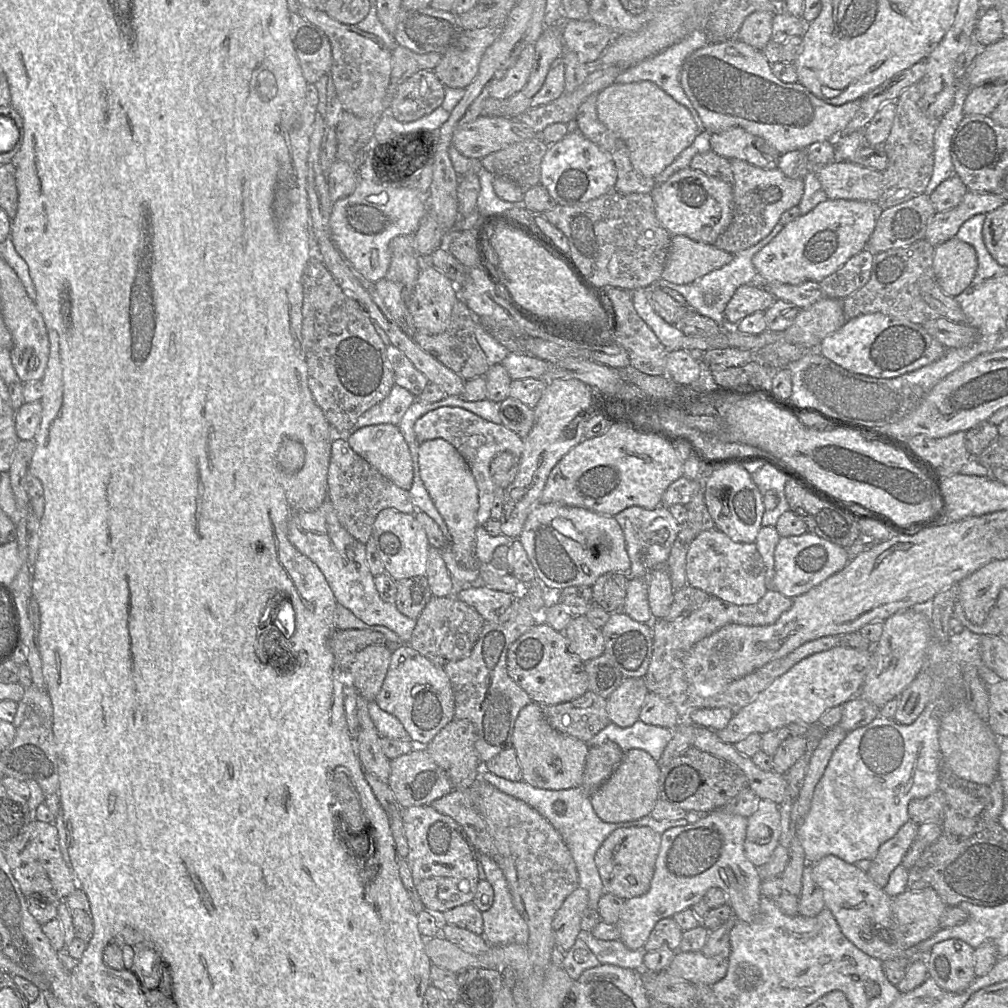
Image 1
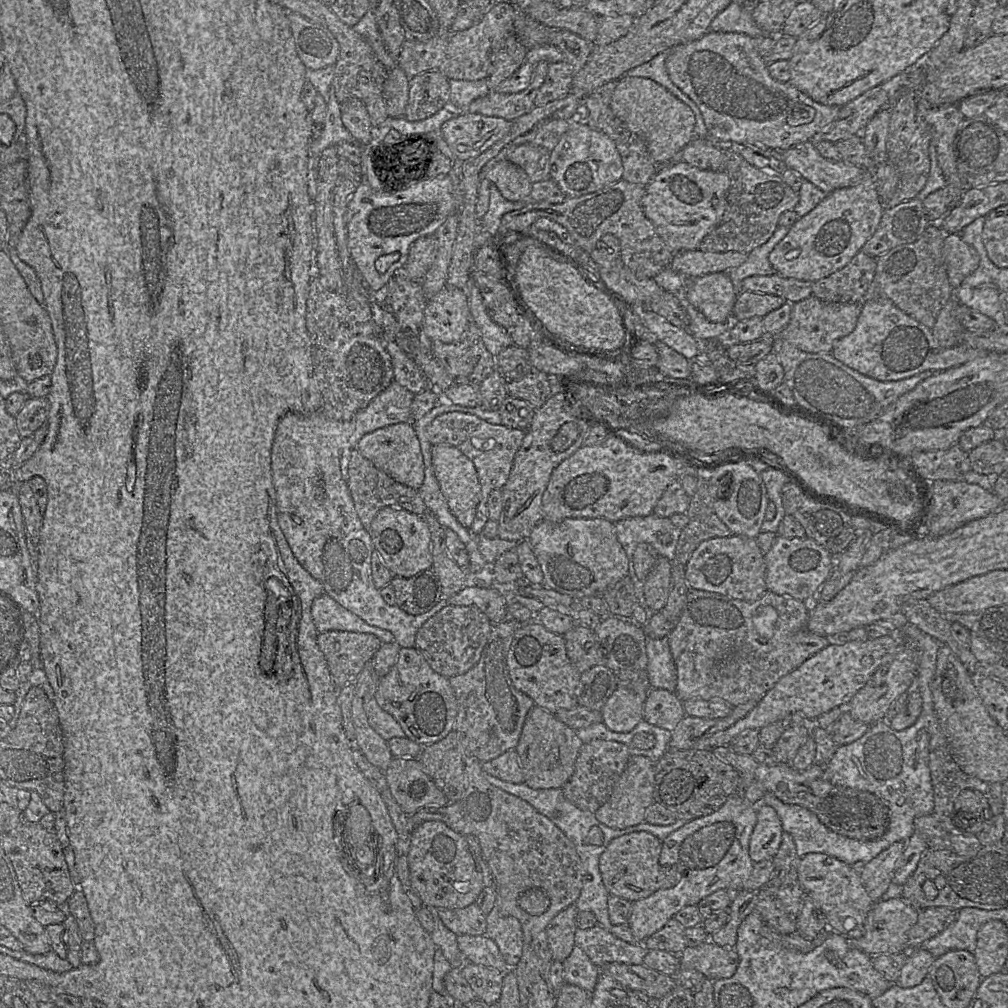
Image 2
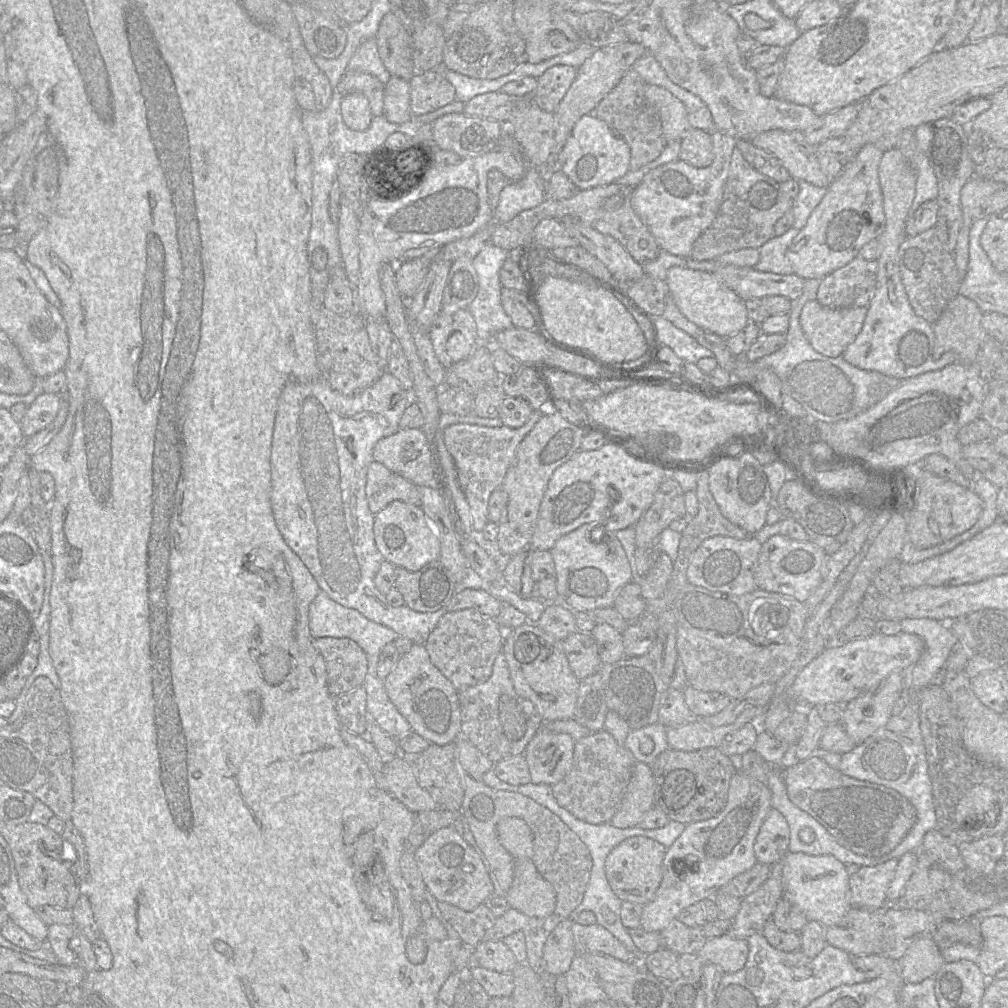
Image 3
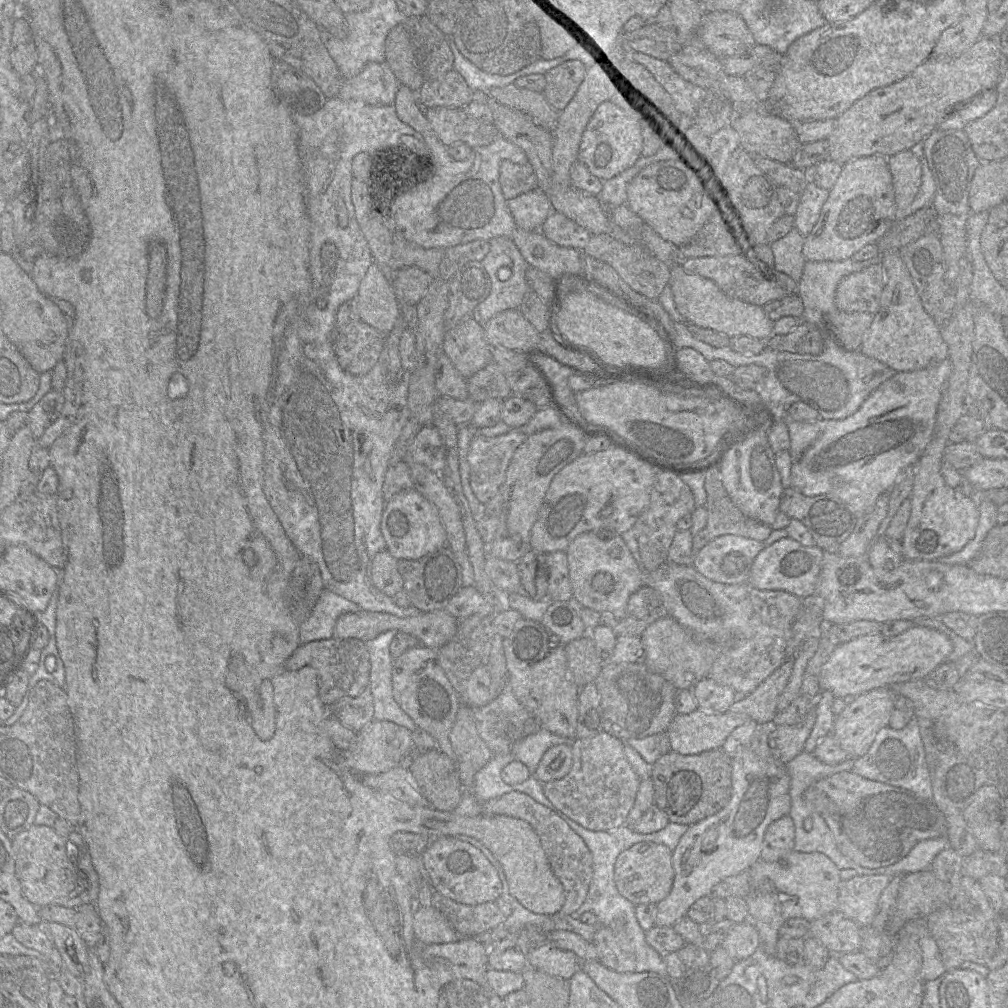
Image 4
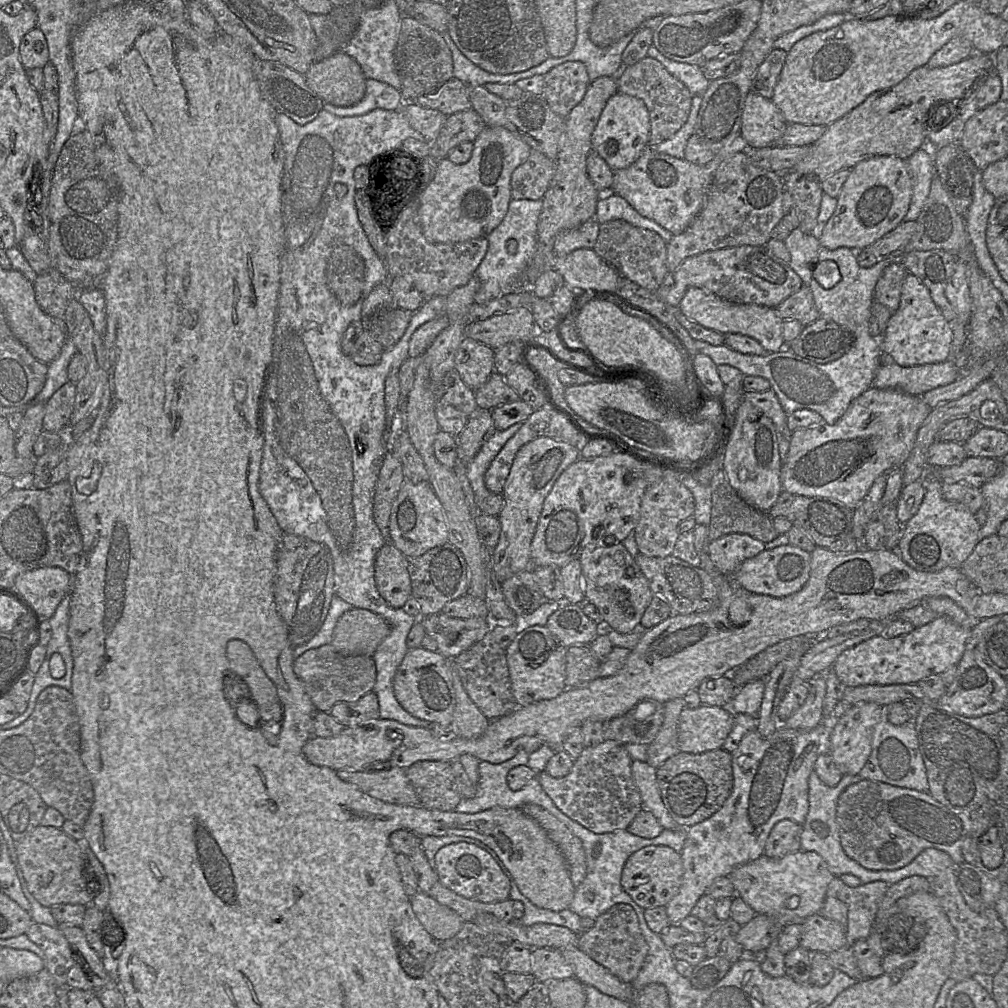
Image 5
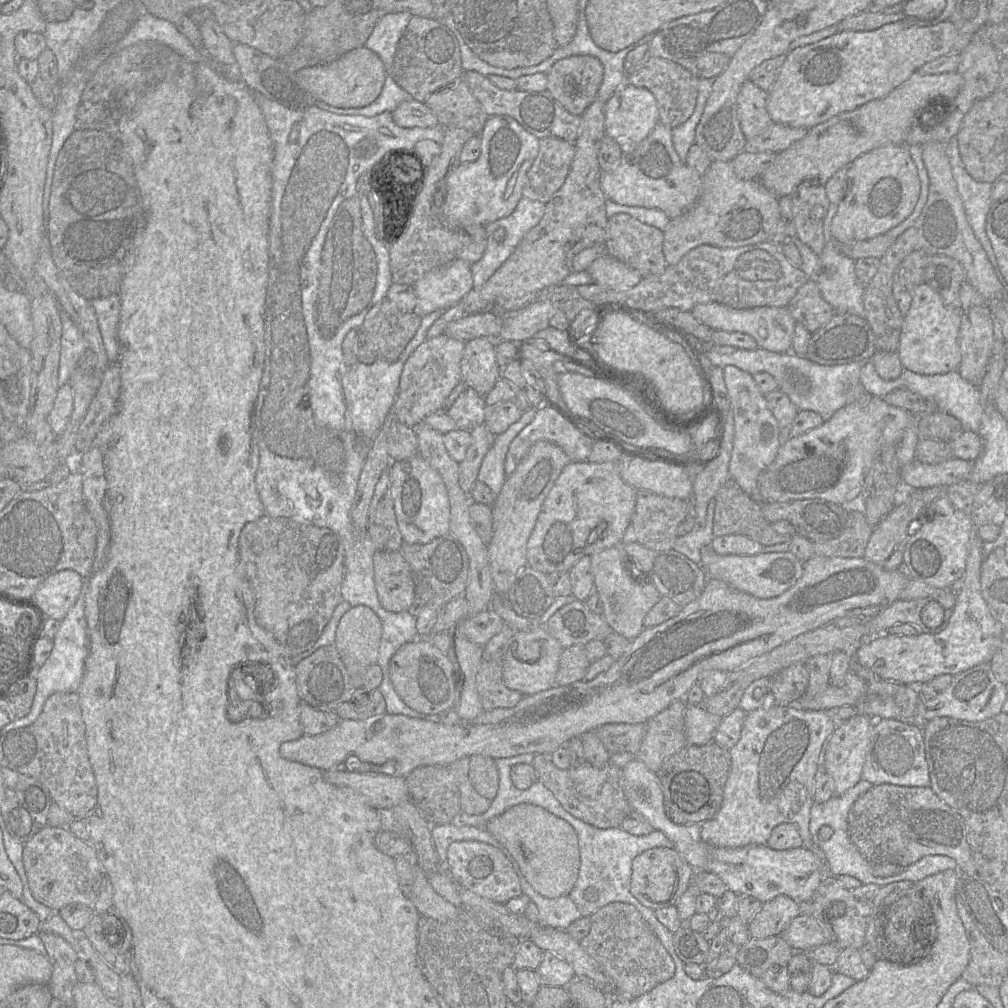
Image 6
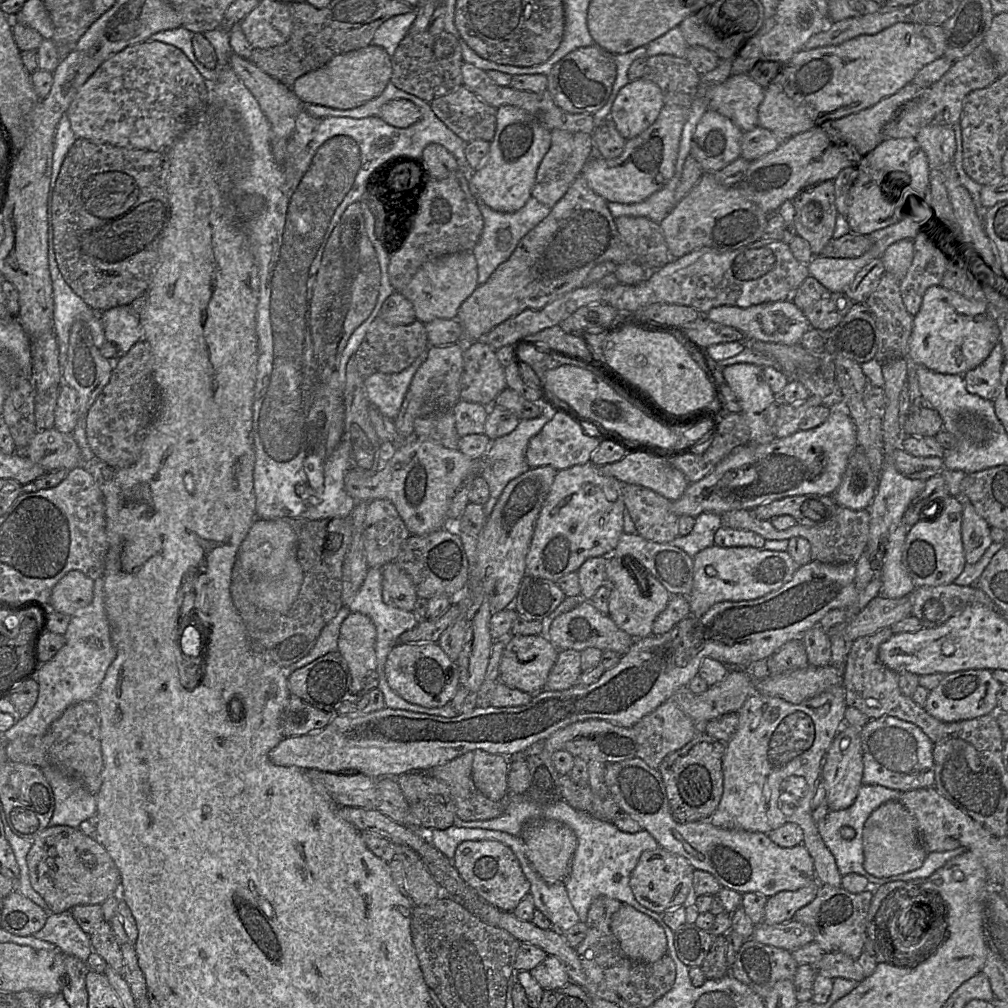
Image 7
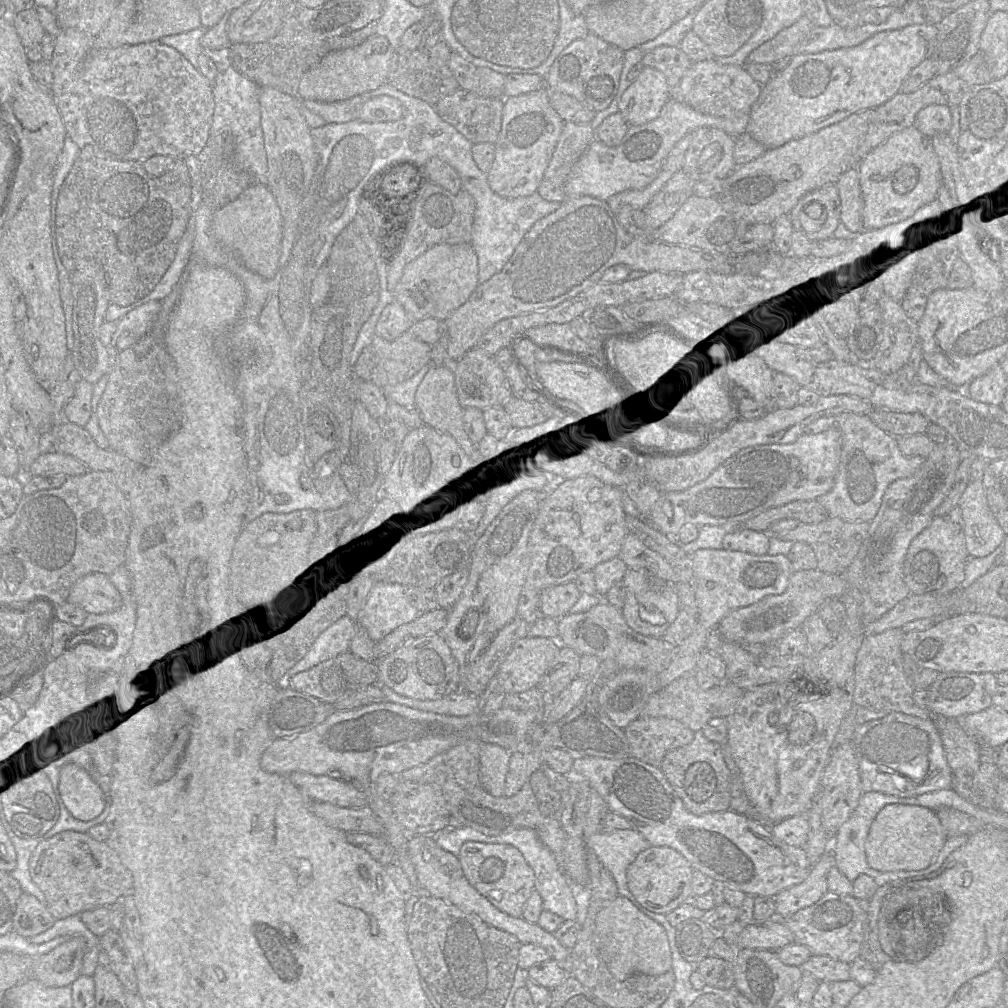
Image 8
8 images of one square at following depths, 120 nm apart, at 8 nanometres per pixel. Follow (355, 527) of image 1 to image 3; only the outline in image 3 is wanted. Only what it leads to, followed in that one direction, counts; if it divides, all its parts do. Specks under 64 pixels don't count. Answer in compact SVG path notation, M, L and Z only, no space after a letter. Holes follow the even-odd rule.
M372 461L368 467L365 492L373 514L377 514L395 500L421 506L418 487L377 461Z

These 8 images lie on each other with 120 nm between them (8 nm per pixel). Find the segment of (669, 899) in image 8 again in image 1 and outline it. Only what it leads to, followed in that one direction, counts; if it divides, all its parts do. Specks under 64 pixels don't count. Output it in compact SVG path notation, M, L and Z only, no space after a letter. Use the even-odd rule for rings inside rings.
M623 827L613 831L597 850L594 860L604 894L628 900L645 894L651 885L661 834L648 827Z

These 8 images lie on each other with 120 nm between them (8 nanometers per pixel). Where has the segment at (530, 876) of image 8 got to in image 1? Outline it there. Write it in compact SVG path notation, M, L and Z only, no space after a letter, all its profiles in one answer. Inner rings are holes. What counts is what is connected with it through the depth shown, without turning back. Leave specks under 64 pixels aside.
M430 805L401 809L401 819L408 845L406 860L424 909L444 913L471 903L480 879L476 851L462 828L450 817L436 812Z

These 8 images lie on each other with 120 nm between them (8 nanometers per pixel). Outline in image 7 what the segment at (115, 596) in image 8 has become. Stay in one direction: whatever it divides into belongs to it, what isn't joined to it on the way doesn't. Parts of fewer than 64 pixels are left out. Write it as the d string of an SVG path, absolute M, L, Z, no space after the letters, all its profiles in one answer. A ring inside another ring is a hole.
M81 571L68 572L53 588L49 604L52 611L75 615L93 600L94 580Z

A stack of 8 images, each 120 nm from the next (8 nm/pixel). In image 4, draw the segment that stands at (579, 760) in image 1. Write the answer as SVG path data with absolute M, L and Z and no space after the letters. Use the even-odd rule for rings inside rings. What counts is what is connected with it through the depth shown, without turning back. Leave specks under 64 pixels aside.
M558 744L549 748L541 758L534 776L542 783L565 777L572 766L572 748L570 744Z

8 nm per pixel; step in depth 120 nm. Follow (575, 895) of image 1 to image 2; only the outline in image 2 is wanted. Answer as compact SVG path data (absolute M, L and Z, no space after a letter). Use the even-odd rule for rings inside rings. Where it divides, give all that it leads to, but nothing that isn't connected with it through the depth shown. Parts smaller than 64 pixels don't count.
M574 903L559 912L547 926L546 935L553 961L563 962L571 954L575 946L578 912Z

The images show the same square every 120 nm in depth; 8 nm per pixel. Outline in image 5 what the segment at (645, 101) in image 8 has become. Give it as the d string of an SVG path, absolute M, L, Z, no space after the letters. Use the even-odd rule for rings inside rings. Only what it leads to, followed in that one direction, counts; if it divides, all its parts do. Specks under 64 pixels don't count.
M616 92L607 101L591 136L595 151L615 172L633 164L647 148L650 137L650 116L643 100Z

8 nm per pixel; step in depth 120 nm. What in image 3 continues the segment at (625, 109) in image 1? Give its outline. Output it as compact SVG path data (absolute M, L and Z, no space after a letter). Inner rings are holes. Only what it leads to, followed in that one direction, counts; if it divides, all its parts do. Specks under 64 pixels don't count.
M646 84L645 98L658 114L666 143L682 140L690 128L684 104L667 89L653 84Z

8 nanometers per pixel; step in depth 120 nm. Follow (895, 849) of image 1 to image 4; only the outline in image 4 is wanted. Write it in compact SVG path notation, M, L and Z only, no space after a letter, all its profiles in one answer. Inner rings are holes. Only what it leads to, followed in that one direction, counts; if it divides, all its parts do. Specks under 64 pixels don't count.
M857 875L839 884L837 910L862 929L872 925L879 898L891 876Z

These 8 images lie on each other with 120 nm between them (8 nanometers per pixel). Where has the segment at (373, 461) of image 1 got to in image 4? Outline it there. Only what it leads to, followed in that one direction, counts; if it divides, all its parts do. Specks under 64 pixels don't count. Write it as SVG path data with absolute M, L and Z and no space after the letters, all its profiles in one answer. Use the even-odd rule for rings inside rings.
M433 425L421 426L407 449L407 464L419 463L432 472L442 474L446 467L446 447Z

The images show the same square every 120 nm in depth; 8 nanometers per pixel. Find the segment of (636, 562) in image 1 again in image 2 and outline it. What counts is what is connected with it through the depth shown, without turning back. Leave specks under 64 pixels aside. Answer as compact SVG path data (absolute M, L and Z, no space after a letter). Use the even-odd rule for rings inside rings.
M651 513L648 516L626 518L614 523L614 525L617 538L625 550L626 556L628 558L628 576L631 578L633 583L637 601L641 604L642 607L648 610L649 614L652 614L653 612L648 609L644 599L644 582L641 581L635 573L633 563L634 551L639 543L648 543L655 548L660 556L664 556L672 561L675 558L676 546L679 540L681 529L676 527L669 518L659 517L654 513Z

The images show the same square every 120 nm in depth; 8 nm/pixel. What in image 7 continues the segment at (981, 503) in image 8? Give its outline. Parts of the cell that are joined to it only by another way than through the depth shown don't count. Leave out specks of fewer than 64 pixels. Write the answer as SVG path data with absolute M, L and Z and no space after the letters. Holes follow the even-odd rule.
M962 499L961 536L967 564L977 563L993 543L991 526L980 516L974 506Z

